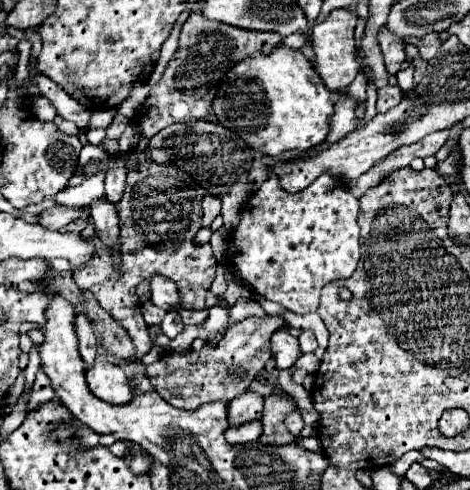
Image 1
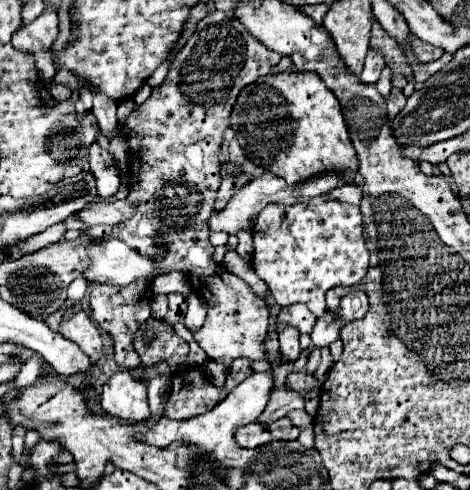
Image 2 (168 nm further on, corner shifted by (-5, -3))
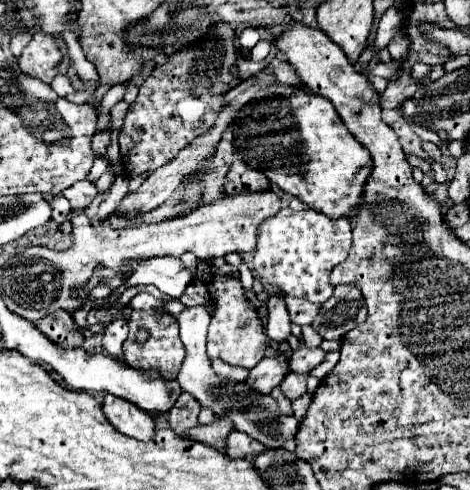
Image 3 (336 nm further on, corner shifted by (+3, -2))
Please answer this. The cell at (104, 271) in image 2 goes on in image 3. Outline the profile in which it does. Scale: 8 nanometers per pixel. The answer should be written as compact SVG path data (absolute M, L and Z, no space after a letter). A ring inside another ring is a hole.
M152 257L152 259L144 259L144 261L128 261L122 271L126 271L130 267L134 267L134 273L128 277L126 285L156 285L162 293L168 293L170 297L176 297L176 299L182 297L182 293L186 291L186 287L194 281L194 275L184 267L184 263L178 257Z

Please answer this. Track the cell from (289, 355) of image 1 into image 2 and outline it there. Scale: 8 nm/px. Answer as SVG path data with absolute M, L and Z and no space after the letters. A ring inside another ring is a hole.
M278 326L278 338L280 338L280 352L284 358L288 358L288 362L294 362L298 360L302 348L298 344L298 336L300 332L292 326Z

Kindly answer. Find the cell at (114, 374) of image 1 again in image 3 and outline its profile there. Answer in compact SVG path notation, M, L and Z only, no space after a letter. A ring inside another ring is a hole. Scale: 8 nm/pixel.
M108 393L104 397L102 411L120 433L138 441L150 441L154 437L154 419L142 409L136 409L136 405L130 405L128 401Z

